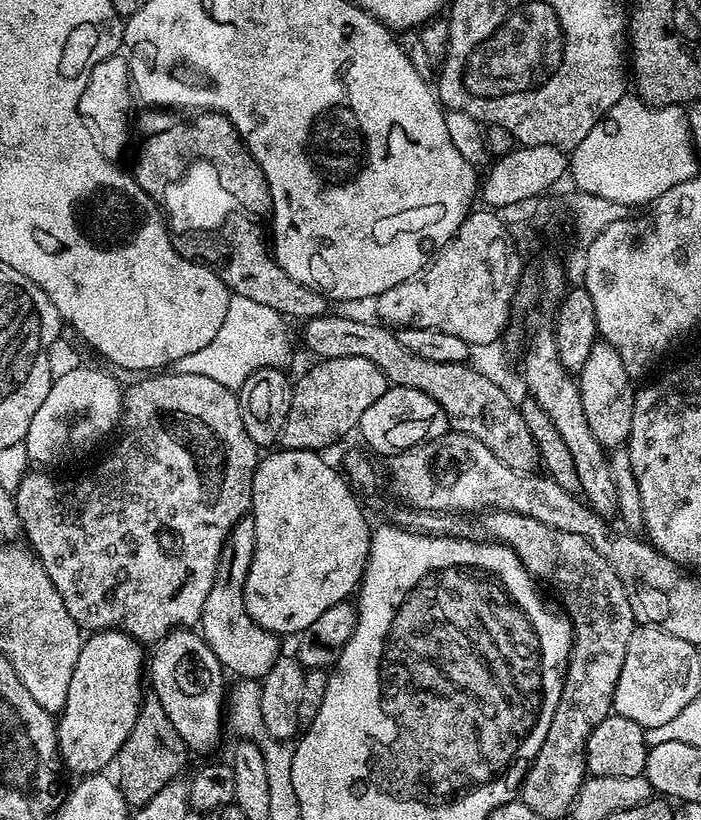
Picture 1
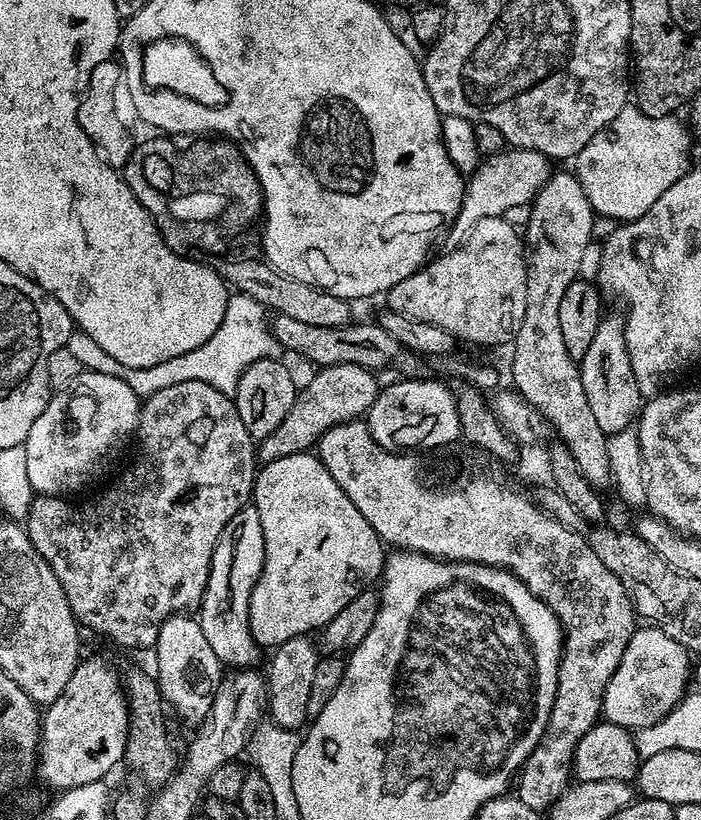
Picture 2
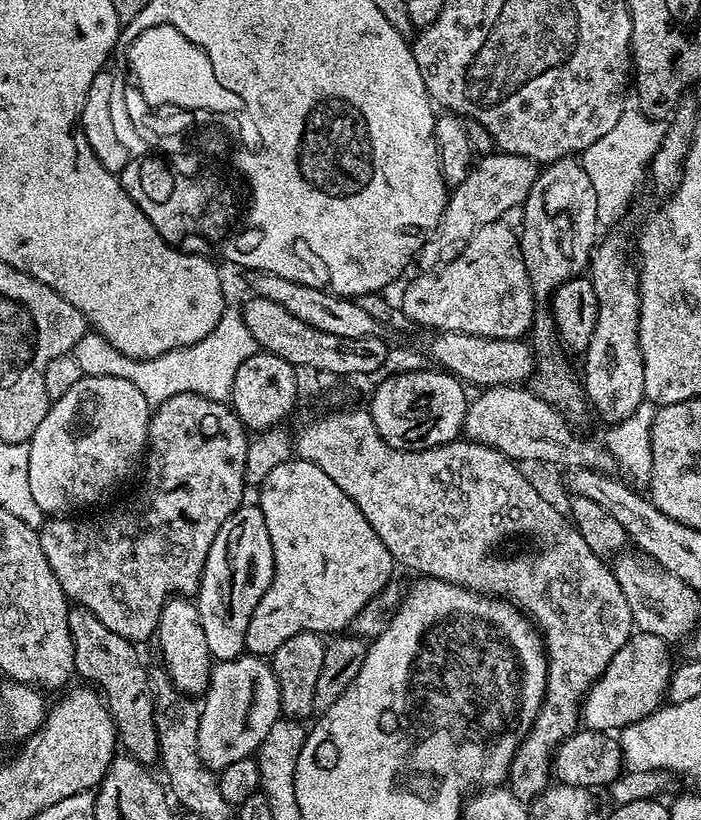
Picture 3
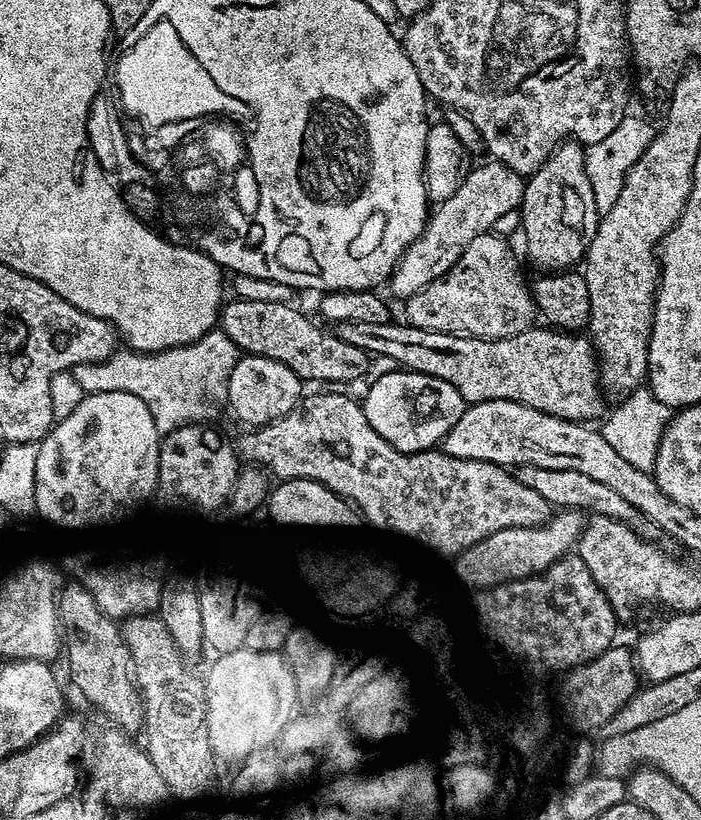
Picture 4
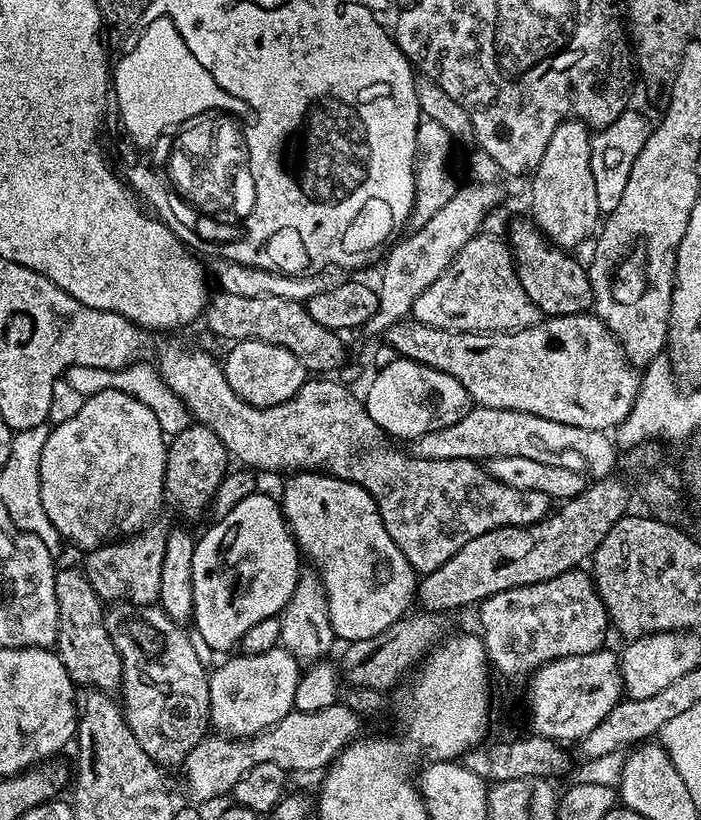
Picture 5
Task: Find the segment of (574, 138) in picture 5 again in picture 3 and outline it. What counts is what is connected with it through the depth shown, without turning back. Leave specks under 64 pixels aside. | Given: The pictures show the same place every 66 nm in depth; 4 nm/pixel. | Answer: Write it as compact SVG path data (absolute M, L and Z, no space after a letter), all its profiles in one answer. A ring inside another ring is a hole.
M576 158L555 160L539 173L522 205L524 225L518 228L522 258L538 302L551 301L562 282L573 280L589 267L598 243L598 202L583 163Z

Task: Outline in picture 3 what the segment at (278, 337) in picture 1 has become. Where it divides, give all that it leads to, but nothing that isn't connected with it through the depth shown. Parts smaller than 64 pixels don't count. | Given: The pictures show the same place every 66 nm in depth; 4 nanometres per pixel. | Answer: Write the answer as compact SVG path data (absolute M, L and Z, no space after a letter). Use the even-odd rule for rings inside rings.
M232 306L225 307L222 318L206 338L194 342L190 346L182 346L170 350L166 354L158 354L158 358L149 360L135 360L110 346L106 338L95 330L84 333L82 338L76 340L70 355L83 375L86 376L109 376L110 378L126 378L148 400L149 405L155 406L166 402L174 394L202 394L211 400L228 402L232 399L232 387L234 386L234 374L238 374L238 366L246 362L258 350L254 334L246 330L241 309Z

